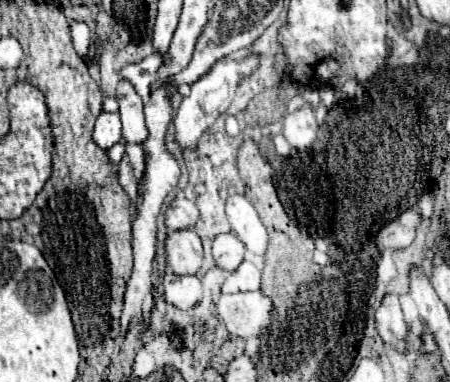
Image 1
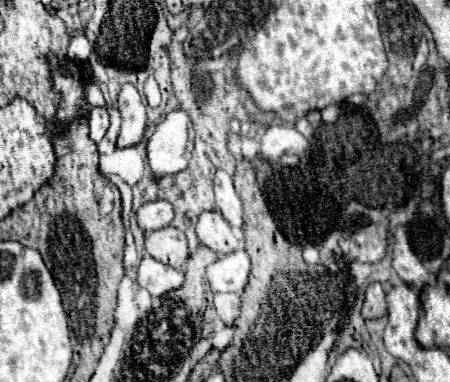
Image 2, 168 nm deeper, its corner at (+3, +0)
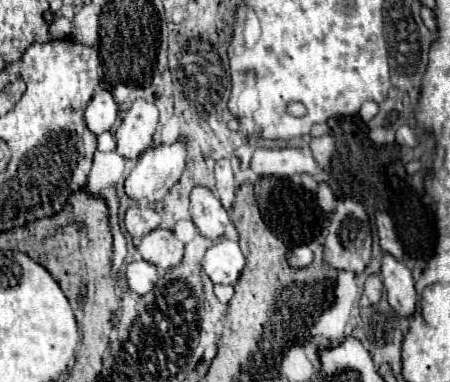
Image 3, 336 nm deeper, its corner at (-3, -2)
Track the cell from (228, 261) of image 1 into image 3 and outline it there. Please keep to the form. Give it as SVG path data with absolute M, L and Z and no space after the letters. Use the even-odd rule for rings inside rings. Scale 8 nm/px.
M204 186L192 188L190 214L200 234L210 240L218 240L220 236L224 236L224 230L230 224L228 212L220 204L220 198Z

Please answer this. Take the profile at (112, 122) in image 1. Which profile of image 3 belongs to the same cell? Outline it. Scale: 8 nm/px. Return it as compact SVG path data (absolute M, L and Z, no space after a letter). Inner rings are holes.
M100 88L94 94L94 98L90 98L84 110L84 122L96 136L110 130L112 124L116 122L116 116L118 116L118 104L112 92L106 88Z

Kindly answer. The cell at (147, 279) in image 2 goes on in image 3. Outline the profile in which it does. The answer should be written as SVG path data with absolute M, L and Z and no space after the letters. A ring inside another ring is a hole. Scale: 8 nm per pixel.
M136 260L126 266L128 290L134 294L148 294L152 286L158 282L158 278L158 270L146 260Z

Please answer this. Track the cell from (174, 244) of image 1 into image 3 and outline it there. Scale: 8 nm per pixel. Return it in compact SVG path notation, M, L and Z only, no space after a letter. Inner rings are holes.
M156 228L150 234L146 234L136 246L136 250L142 256L142 260L150 262L158 270L174 268L184 254L182 242L176 240L170 230L162 230L162 228Z

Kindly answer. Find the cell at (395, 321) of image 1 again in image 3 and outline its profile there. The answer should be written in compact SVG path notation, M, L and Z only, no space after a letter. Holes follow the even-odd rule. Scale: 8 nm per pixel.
M368 276L366 278L366 284L364 284L364 292L362 292L362 298L360 298L360 306L370 306L370 304L376 304L382 296L382 278L380 276Z

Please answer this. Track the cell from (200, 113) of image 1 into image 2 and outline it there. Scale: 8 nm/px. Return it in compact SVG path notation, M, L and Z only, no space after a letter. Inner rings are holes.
M176 108L156 126L148 142L148 160L156 178L184 170L192 160L194 128L190 116Z

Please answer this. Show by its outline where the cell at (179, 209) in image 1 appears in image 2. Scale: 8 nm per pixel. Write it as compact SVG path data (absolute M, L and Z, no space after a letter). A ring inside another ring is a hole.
M156 200L156 202L144 204L136 216L142 230L146 232L160 230L160 228L170 226L170 222L174 220L174 208L168 200Z

